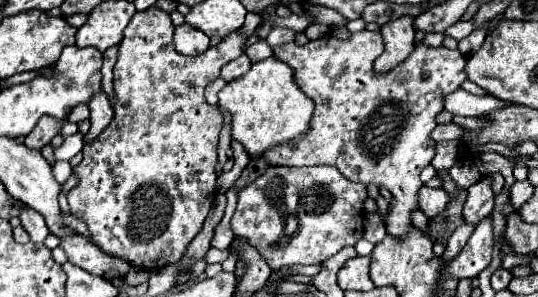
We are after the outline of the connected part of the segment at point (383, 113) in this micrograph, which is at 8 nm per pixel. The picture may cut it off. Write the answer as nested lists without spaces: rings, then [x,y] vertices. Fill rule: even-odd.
[[[369,30],[355,32],[355,34],[351,34],[347,40],[339,40],[339,38],[331,36],[331,34],[325,34],[325,38],[321,36],[321,38],[317,38],[317,40],[311,40],[311,42],[307,42],[305,46],[297,46],[297,44],[293,42],[293,44],[287,44],[287,46],[283,46],[283,48],[275,48],[273,54],[275,54],[279,60],[283,60],[283,62],[287,62],[289,66],[293,66],[293,70],[295,70],[295,80],[297,80],[299,88],[315,102],[315,112],[313,112],[313,116],[311,116],[309,130],[307,130],[305,134],[301,134],[301,138],[295,138],[295,140],[291,140],[289,144],[279,144],[279,146],[273,146],[273,148],[265,150],[263,158],[265,158],[271,166],[277,166],[277,164],[285,164],[285,166],[317,166],[317,164],[327,164],[327,166],[335,166],[335,168],[337,168],[347,180],[351,180],[351,182],[361,182],[361,184],[365,184],[365,186],[375,184],[375,186],[379,186],[379,188],[387,188],[387,190],[393,194],[393,198],[395,198],[395,200],[391,202],[391,208],[389,208],[389,218],[385,220],[387,232],[393,234],[393,236],[401,236],[401,238],[403,238],[403,236],[407,234],[409,226],[411,226],[411,216],[409,216],[409,214],[411,214],[411,210],[417,208],[417,190],[423,186],[419,174],[421,174],[421,170],[423,170],[425,166],[431,164],[431,160],[433,160],[433,156],[435,156],[435,140],[431,140],[431,132],[433,132],[435,126],[437,126],[435,118],[437,118],[437,114],[443,110],[445,96],[451,94],[451,92],[455,92],[455,90],[459,90],[461,84],[467,80],[467,74],[465,74],[465,70],[463,70],[465,64],[467,64],[467,58],[465,58],[459,50],[449,50],[449,48],[445,48],[445,46],[431,48],[431,46],[427,46],[425,42],[417,42],[415,48],[413,48],[413,52],[411,52],[411,56],[409,56],[407,60],[403,60],[401,64],[397,64],[395,68],[391,68],[387,74],[375,74],[373,62],[375,62],[375,58],[381,54],[381,49],[384,49],[381,34],[379,31]],[[427,94],[431,94],[431,100],[427,102],[427,106],[425,106],[419,114],[413,114],[413,106],[415,106],[423,96],[427,96]]]

